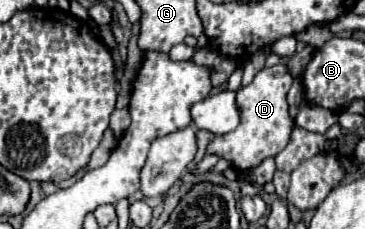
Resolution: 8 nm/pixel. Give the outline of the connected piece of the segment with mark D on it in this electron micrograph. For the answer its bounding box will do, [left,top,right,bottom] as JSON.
[207,64,295,170]

